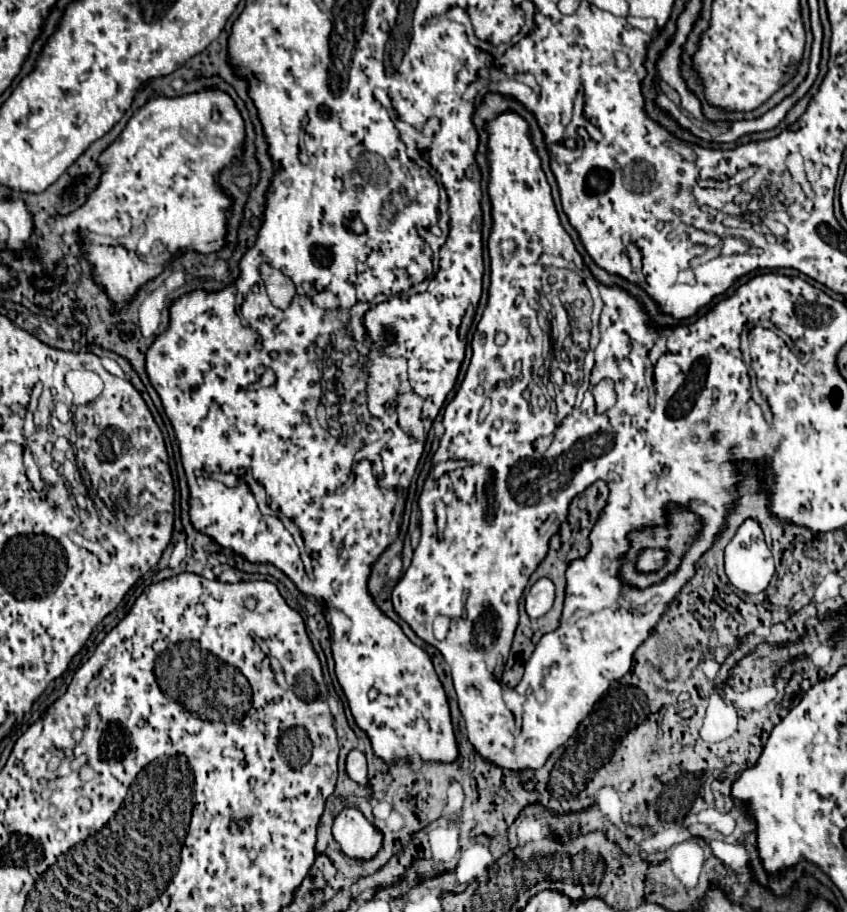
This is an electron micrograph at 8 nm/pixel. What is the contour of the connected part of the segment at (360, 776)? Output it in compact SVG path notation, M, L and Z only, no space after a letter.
M351 750L347 756L347 774L351 780L367 780L367 762L365 754L359 750Z

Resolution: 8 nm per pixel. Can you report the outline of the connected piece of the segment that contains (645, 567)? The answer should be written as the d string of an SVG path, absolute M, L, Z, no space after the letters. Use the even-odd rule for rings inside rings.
M643 550L639 556L639 570L641 572L651 572L663 566L665 560L665 552L663 550Z

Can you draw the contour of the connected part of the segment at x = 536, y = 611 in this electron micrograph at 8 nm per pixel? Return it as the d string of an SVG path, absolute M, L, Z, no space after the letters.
M539 578L525 596L525 612L529 618L539 618L551 610L555 600L555 586L549 578Z

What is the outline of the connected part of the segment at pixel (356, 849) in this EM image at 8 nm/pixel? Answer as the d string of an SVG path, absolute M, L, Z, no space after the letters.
M347 806L333 818L333 838L341 846L341 850L359 860L367 860L375 856L381 848L381 832L367 822L359 808Z

